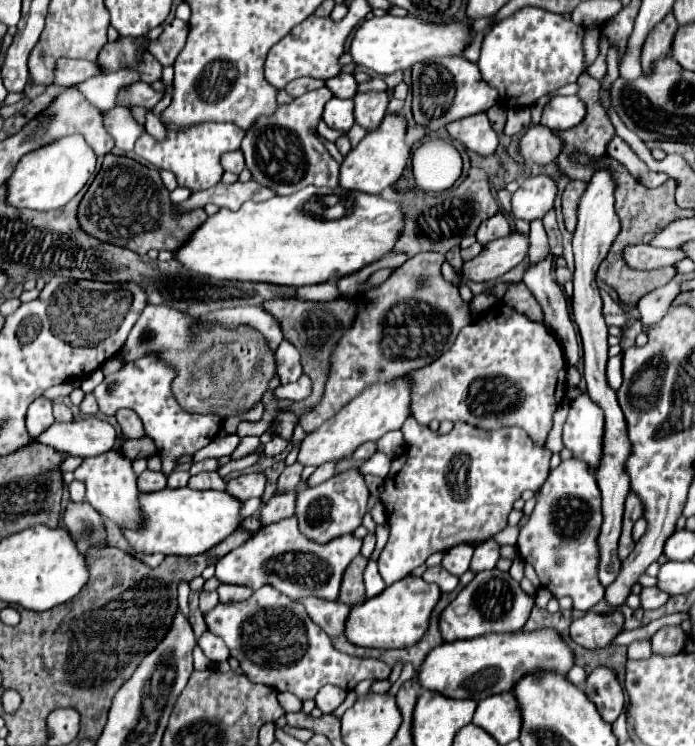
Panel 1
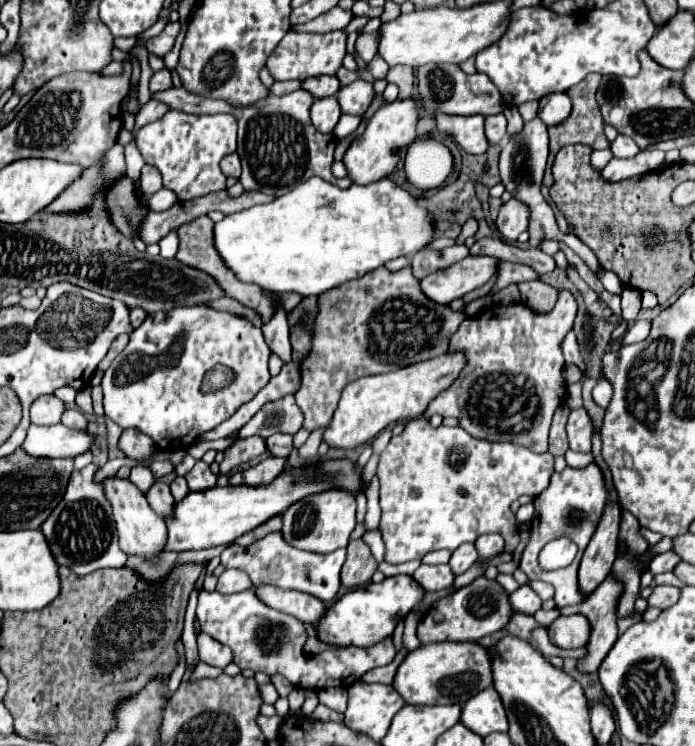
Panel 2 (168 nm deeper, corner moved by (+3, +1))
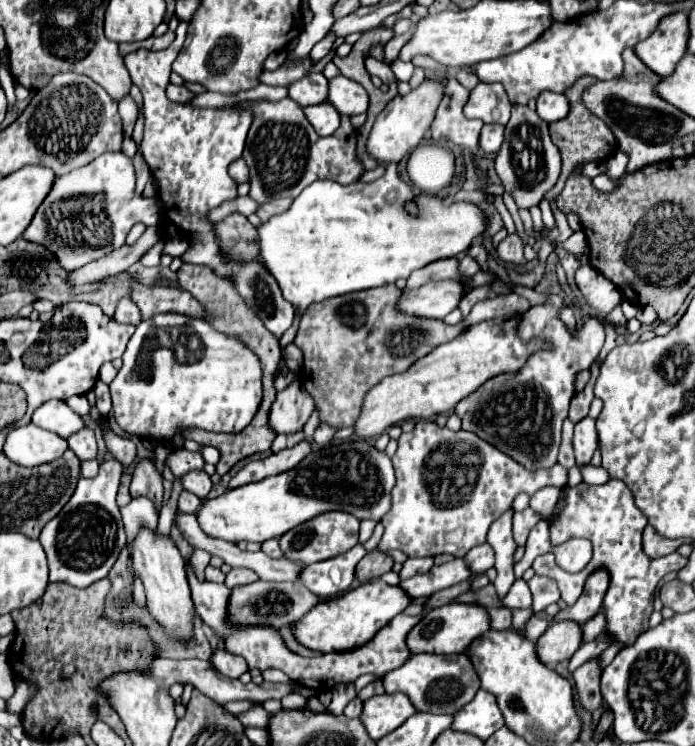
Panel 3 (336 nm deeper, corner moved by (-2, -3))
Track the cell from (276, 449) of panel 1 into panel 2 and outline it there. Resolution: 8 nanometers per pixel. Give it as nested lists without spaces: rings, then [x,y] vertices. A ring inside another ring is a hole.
[[[274,433],[272,437],[266,439],[266,445],[274,457],[288,457],[292,451],[292,435]]]

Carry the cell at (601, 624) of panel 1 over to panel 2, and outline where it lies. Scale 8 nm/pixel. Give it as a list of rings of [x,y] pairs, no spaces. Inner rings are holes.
[[[584,615],[558,617],[550,625],[550,641],[562,649],[584,647],[590,639],[590,621]]]

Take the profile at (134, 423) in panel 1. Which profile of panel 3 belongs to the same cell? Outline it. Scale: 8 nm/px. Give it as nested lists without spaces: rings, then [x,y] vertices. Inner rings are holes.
[[[143,459],[135,467],[129,493],[131,493],[131,499],[137,499],[137,497],[151,499],[155,503],[157,513],[161,511],[161,505],[163,505],[163,477],[161,477],[161,473],[157,473],[155,463],[151,463],[149,459]]]

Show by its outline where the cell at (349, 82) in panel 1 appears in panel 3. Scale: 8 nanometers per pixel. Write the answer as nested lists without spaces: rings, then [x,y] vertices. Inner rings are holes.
[[[323,73],[307,75],[291,83],[287,91],[289,91],[289,99],[293,99],[301,107],[317,105],[317,103],[323,103],[327,97],[327,79],[323,77]]]

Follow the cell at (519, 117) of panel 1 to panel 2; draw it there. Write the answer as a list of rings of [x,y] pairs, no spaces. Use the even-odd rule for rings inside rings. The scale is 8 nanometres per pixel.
[[[490,115],[486,117],[486,125],[484,125],[486,137],[490,143],[498,143],[506,137],[506,117],[504,115]]]

